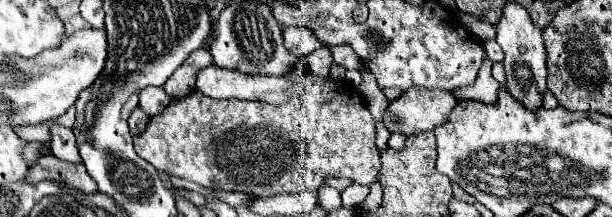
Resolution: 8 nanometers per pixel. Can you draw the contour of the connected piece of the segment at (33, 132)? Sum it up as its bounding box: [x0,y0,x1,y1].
[19,122,51,142]

